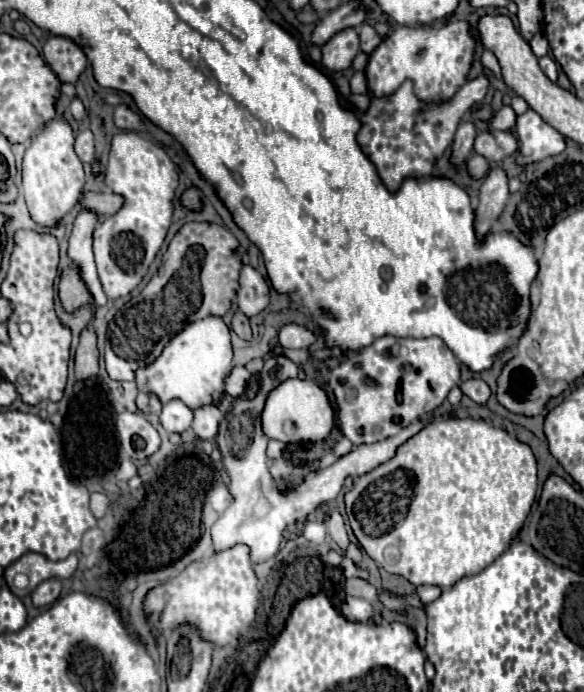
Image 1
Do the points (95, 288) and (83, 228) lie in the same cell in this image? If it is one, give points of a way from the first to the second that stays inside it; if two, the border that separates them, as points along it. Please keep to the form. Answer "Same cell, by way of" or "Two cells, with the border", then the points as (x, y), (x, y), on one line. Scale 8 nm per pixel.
Same cell, by way of (85, 258)

